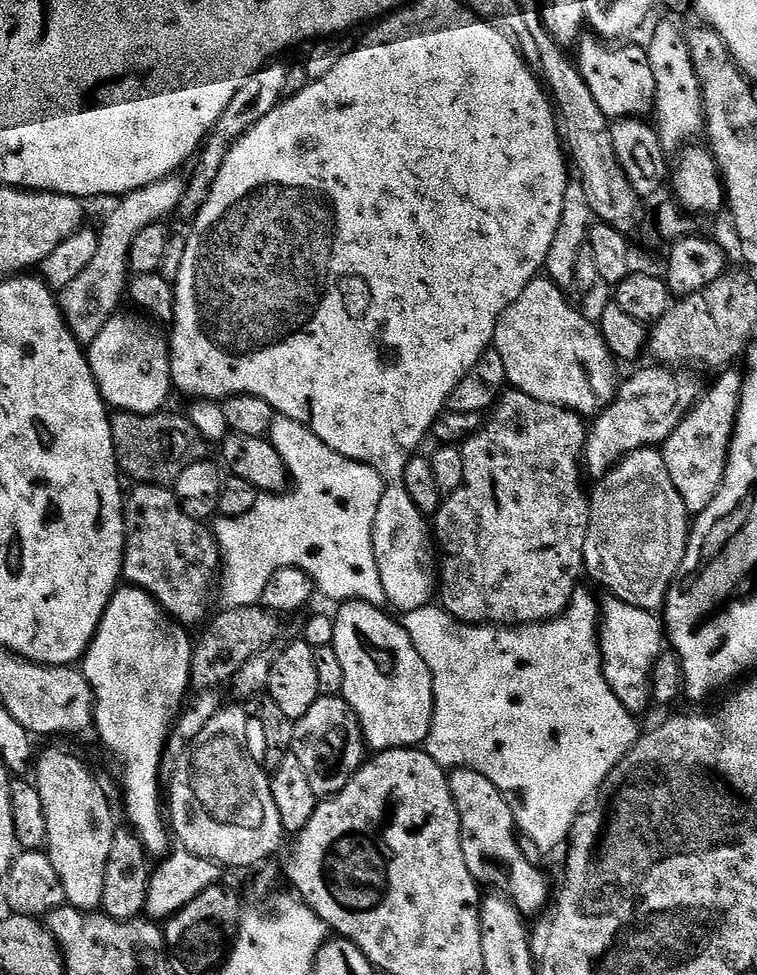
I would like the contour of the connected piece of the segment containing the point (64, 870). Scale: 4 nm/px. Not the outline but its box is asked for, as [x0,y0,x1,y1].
[34,748,118,913]

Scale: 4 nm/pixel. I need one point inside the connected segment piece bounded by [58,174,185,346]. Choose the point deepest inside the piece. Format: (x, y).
(90, 301)

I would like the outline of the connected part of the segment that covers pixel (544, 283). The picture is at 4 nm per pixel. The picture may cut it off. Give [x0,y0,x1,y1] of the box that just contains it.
[494,278,618,418]

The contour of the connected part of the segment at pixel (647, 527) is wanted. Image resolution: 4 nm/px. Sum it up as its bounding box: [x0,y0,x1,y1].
[584,446,690,613]

